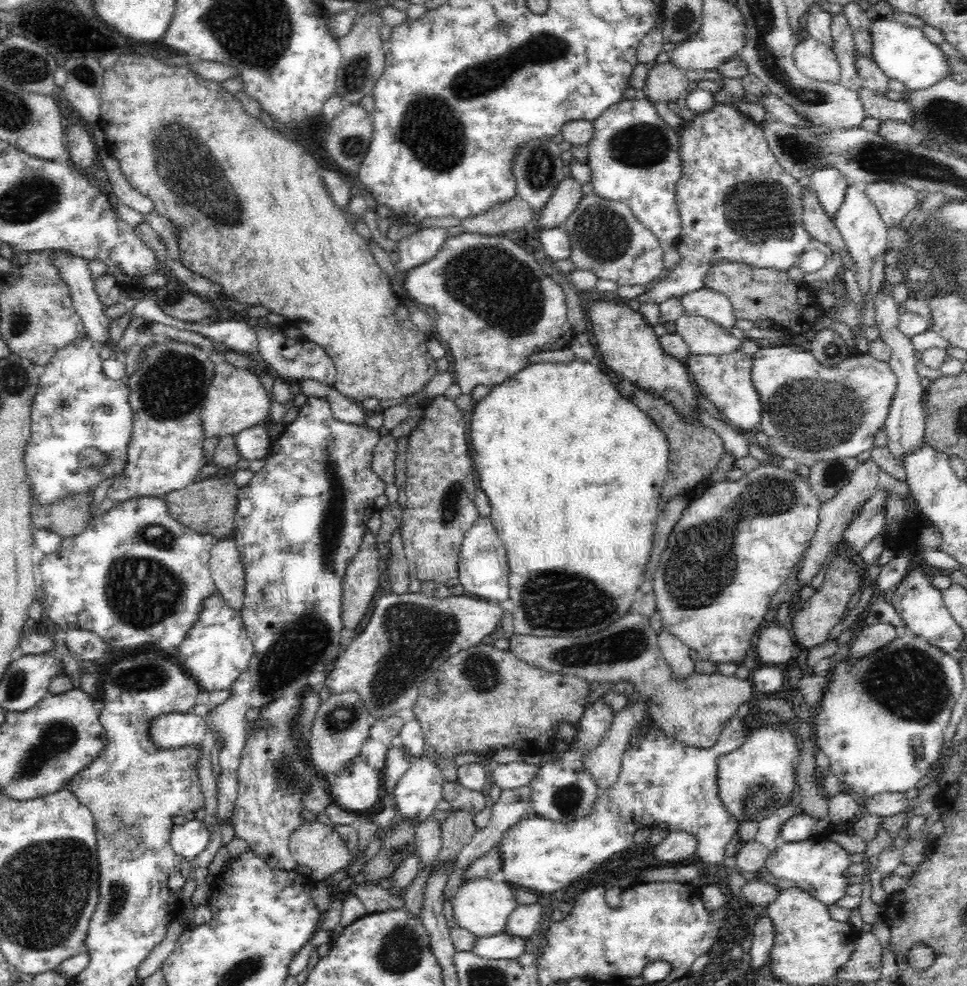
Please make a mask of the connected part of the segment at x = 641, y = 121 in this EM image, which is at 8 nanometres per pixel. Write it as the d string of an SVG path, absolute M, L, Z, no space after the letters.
M622 99L591 123L594 135L585 146L594 192L626 204L660 242L676 243L681 233L676 185L684 174L683 160L678 158L678 134L648 100Z

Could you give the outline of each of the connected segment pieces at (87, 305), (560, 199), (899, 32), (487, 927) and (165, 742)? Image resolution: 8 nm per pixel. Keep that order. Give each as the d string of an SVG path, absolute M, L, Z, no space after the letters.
M56 249L54 261L70 286L72 304L84 323L87 337L100 344L107 343L111 319L106 317L105 306L96 292L89 261L62 249Z
M564 178L558 183L550 202L537 212L539 227L548 229L561 226L563 220L574 212L582 196L582 183L572 178Z
M891 17L874 19L871 26L871 59L889 79L905 84L906 91L924 90L935 85L940 79L951 77L950 62L938 44L930 42L922 29L904 26Z
M472 878L460 885L451 900L455 924L471 932L477 938L497 935L505 932L507 918L518 906L515 898L516 888L508 882L497 882L486 878Z
M168 713L153 718L149 726L149 744L160 750L200 746L208 726L202 716Z

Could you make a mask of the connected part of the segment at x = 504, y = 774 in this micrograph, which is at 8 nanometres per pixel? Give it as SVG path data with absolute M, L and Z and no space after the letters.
M530 758L523 762L500 764L491 772L490 782L493 782L502 791L527 786L535 777L539 766L542 766L539 760Z

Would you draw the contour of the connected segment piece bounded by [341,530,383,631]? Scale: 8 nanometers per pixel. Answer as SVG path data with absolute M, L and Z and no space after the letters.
M369 530L364 534L359 552L351 558L343 576L342 623L353 631L370 608L383 576L374 536Z

